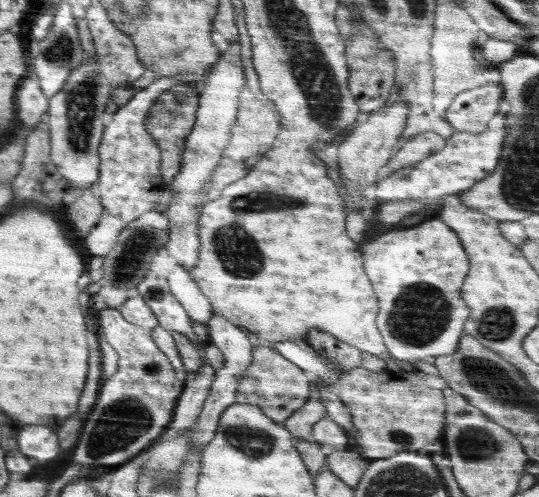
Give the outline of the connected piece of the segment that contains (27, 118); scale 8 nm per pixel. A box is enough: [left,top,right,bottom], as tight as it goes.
[17,76,49,129]

